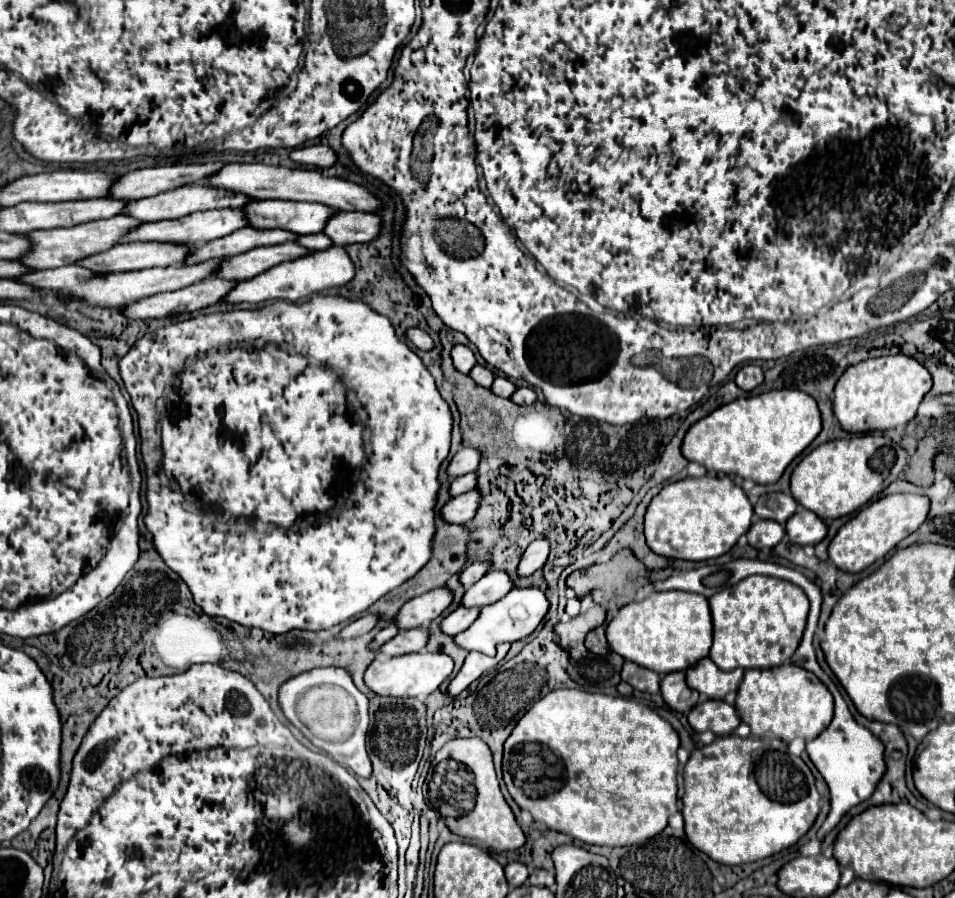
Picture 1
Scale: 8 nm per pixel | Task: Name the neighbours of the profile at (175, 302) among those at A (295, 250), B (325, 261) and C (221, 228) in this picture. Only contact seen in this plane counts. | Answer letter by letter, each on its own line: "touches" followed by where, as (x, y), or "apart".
A: touches (226, 278)
B: touches (230, 291)
C: apart

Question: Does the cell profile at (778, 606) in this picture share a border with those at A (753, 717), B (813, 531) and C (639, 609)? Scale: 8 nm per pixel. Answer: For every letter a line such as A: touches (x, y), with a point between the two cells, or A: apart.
A: touches (779, 665)
B: apart
C: touches (712, 626)

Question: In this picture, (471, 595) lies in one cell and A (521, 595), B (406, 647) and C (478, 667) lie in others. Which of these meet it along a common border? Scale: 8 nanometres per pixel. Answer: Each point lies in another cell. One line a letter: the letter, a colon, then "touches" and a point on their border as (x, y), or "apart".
A: touches (498, 599)
B: apart
C: apart

